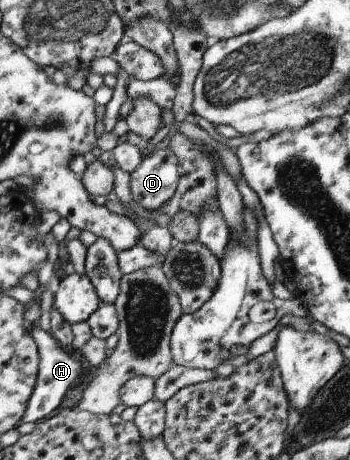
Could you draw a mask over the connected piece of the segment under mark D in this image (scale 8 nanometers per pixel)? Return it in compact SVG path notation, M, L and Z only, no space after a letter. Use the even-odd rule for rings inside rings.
M168 147L154 150L153 154L143 157L140 166L134 172L131 172L132 200L151 212L161 209L167 203L167 200L174 196L180 178L178 165L174 153Z

